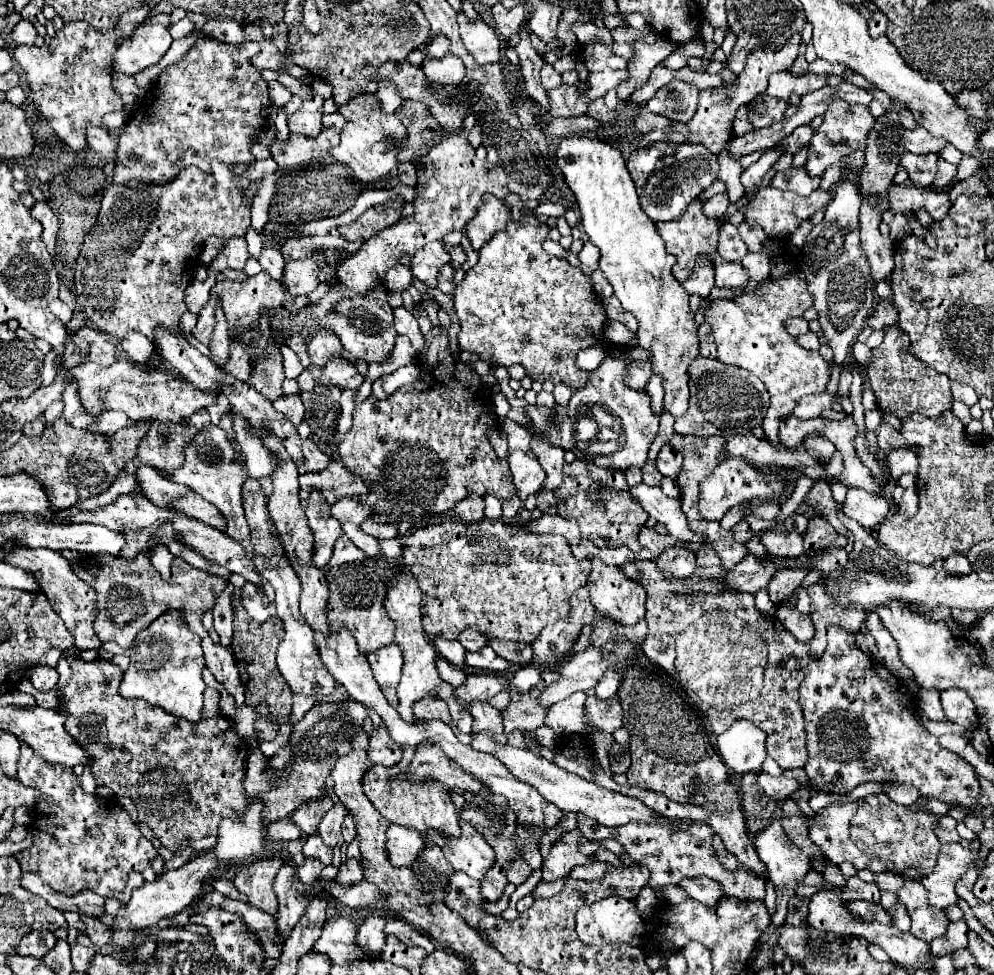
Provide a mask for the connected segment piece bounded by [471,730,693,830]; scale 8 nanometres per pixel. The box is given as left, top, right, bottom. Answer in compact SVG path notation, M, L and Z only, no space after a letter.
M481 730L481 732L473 732L471 734L473 740L471 740L471 746L479 752L487 752L491 756L495 756L499 762L503 762L519 780L525 780L527 784L533 784L535 788L539 788L541 796L545 796L545 800L553 802L559 810L563 812L575 812L575 814L585 814L593 820L597 820L599 824L603 826L609 826L609 828L619 828L623 824L629 824L629 822L645 822L645 824L659 824L663 828L669 828L669 830L687 830L693 820L685 818L685 820L679 820L679 818L667 818L659 812L655 812L653 808L645 806L639 798L631 798L631 796L625 796L625 794L617 794L617 792L611 792L607 788L601 788L597 786L595 782L587 782L563 768L559 768L557 764L549 762L547 758L543 756L537 756L533 754L531 750L525 750L525 748L515 748L515 746L509 746L509 744L499 744L495 742L493 734L489 730Z

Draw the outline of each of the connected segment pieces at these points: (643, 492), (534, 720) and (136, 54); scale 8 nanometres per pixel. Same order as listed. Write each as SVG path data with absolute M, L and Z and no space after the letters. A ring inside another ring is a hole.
M639 484L635 486L637 496L633 496L641 508L655 518L657 522L667 526L667 532L671 536L675 536L677 540L689 540L689 542L701 542L701 536L697 536L695 532L689 532L687 526L687 518L681 512L681 502L679 498L669 498L663 494L661 488L653 488L653 486L645 486Z
M511 686L511 704L501 712L505 734L523 730L533 732L539 726L543 726L543 720L547 716L547 706L539 702L539 686L533 688L533 692L521 696Z
M145 22L133 32L131 40L117 48L113 56L113 68L117 72L135 76L141 70L155 66L169 50L171 40L173 38L165 26Z

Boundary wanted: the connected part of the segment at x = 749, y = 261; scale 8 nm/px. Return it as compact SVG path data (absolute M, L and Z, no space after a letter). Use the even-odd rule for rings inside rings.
M757 252L757 254L747 254L743 258L743 268L749 272L749 280L755 280L755 282L763 282L765 278L769 278L769 270L771 270L771 260Z

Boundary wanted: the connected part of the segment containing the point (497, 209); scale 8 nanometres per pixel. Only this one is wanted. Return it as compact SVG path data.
M483 194L483 204L477 210L473 222L469 222L467 238L471 240L473 250L479 250L495 232L505 230L507 222L511 220L511 208L505 200L495 198L493 194Z

